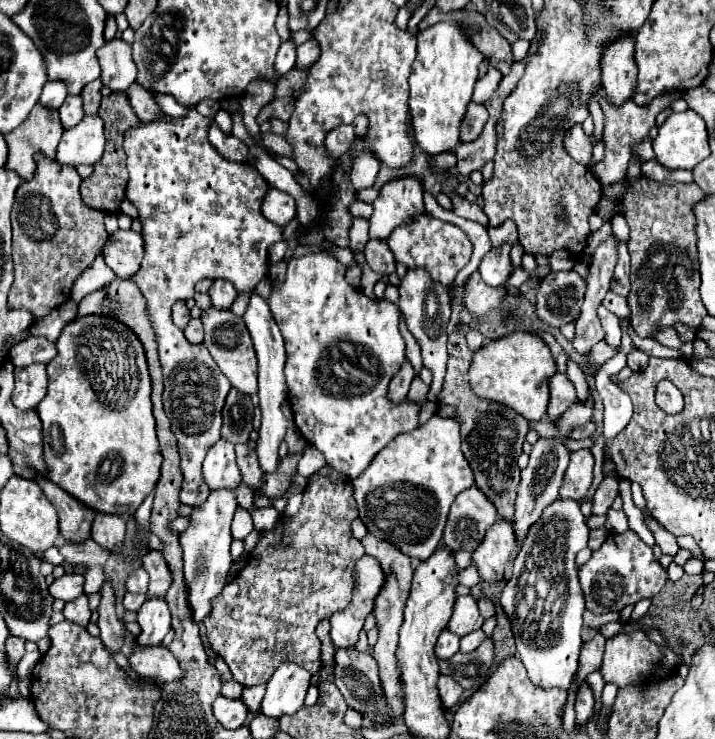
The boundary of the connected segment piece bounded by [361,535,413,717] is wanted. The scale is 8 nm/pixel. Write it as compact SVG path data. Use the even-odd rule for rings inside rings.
M365 535L361 539L361 543L365 547L365 555L375 557L379 561L379 565L383 567L383 571L387 573L387 581L383 583L383 589L379 591L379 597L375 597L375 605L373 605L373 615L377 619L377 629L379 629L379 639L377 639L375 647L371 649L371 655L379 663L379 677L383 683L383 691L385 691L387 703L391 707L391 713L395 713L393 717L397 717L403 713L403 691L399 685L399 667L395 665L395 651L397 651L397 643L399 643L399 627L403 623L403 609L405 609L405 603L409 597L411 579L413 579L411 557L407 557L405 553L395 549L395 545L377 539L375 535Z

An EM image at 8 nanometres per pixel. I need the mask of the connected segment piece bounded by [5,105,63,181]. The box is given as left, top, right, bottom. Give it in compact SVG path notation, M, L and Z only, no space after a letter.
M37 105L31 109L31 117L19 125L19 129L13 129L7 133L5 141L9 147L9 159L5 169L11 169L19 173L23 181L31 181L35 173L33 155L43 153L51 159L55 159L55 149L61 141L63 127L59 121L59 113L55 109L45 109Z

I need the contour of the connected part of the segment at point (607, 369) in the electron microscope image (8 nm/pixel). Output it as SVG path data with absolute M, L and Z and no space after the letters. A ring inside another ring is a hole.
M620 319L622 330L621 349L595 375L595 389L601 395L603 407L605 407L605 419L603 419L605 441L611 441L619 431L623 431L625 425L629 423L631 415L633 415L633 403L631 403L629 395L623 393L617 385L613 385L609 381L609 375L617 375L617 371L621 371L625 367L625 359L633 349L631 338L627 333L629 325L629 319Z

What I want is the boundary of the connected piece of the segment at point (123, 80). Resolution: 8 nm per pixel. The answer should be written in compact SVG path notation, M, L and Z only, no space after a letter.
M121 39L107 41L97 49L101 65L101 81L111 91L125 91L137 77L137 67L131 59L131 45Z

